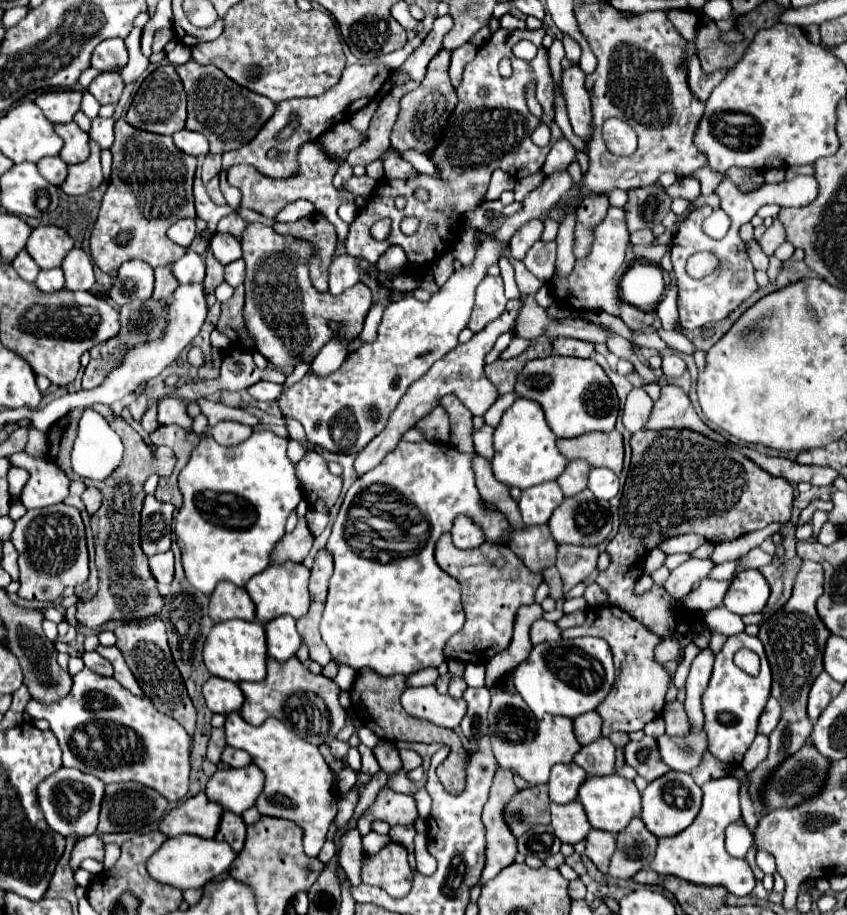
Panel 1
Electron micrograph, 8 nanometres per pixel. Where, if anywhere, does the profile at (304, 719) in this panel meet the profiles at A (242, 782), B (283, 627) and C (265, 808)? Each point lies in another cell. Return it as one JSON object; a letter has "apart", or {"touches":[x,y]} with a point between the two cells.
{"A":"apart","B":{"touches":[278,660]},"C":{"touches":[282,723]}}

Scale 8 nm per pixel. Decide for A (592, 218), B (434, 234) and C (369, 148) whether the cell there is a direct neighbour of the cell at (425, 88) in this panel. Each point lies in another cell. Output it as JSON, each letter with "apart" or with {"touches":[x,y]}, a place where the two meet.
{"A":"apart","B":{"touches":[446,122]},"C":{"touches":[399,111]}}

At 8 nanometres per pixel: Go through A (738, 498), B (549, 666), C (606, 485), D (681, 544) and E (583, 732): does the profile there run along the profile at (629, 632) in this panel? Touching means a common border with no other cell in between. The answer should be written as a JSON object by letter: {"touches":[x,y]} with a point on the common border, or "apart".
{"A":{"touches":[636,619]},"B":{"touches":[589,635]},"C":"apart","D":"apart","E":{"touches":[601,720]}}

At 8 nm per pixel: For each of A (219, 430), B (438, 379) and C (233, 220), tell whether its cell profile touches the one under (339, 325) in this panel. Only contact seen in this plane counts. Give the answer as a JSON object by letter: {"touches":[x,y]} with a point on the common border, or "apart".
{"A":"apart","B":"apart","C":{"touches":[243,232]}}

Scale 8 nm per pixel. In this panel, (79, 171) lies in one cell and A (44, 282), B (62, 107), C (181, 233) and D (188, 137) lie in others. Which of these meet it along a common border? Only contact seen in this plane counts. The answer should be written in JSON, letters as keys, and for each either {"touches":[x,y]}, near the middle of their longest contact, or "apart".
{"A":"apart","B":"apart","C":"apart","D":"apart"}

